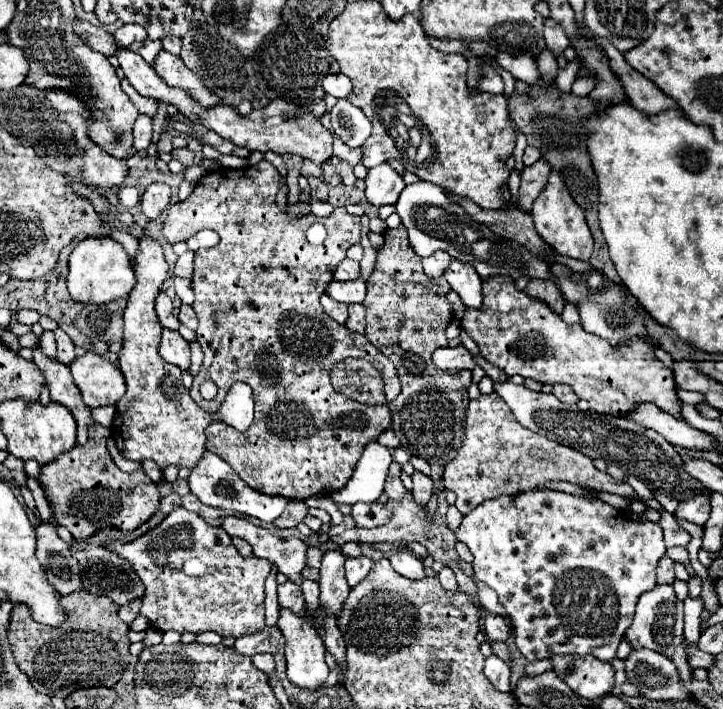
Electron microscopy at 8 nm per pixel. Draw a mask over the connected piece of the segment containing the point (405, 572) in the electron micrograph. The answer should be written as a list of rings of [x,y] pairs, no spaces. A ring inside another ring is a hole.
[[[395,552],[395,554],[391,554],[389,560],[391,560],[391,566],[395,568],[395,572],[399,572],[401,576],[405,576],[409,580],[423,580],[425,578],[423,562],[415,554]]]

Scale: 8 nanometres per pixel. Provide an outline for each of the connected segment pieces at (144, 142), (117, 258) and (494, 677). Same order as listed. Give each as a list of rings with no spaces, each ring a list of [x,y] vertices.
[[[139,114],[133,128],[133,136],[135,136],[135,148],[139,152],[143,152],[151,144],[151,118],[149,116]]]
[[[111,236],[85,238],[71,252],[67,288],[73,300],[83,304],[105,304],[121,296],[127,296],[133,290],[133,286],[135,286],[135,272],[131,268],[129,256],[123,250],[123,246],[115,242]]]
[[[495,654],[489,656],[485,660],[485,676],[489,678],[489,682],[499,690],[499,692],[511,692],[511,672],[509,672],[509,666],[497,658]]]

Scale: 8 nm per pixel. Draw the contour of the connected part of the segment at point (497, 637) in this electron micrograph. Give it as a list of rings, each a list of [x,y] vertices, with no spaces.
[[[485,614],[483,628],[485,628],[487,640],[493,640],[493,642],[505,642],[509,636],[509,628],[507,628],[505,620],[497,614]]]

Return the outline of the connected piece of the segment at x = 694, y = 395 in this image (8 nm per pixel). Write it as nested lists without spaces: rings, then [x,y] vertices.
[[[677,388],[677,396],[683,404],[696,406],[699,403],[705,403],[703,395],[698,392],[690,392]]]

